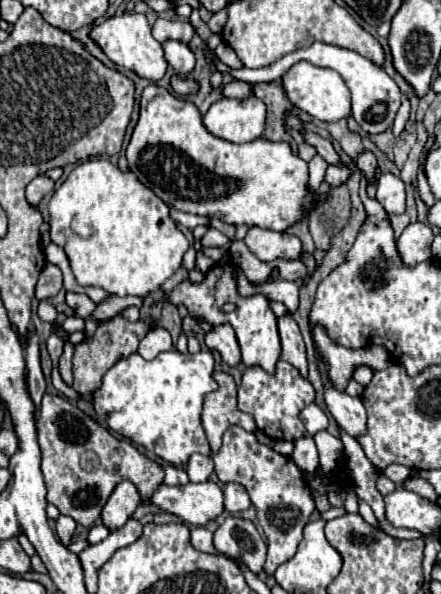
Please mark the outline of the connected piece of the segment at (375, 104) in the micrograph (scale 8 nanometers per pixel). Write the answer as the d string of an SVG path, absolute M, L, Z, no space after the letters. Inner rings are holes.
M314 42L312 46L308 48L300 48L300 50L294 50L290 54L286 54L282 60L266 66L266 68L256 68L256 70L246 70L246 68L228 68L226 72L250 72L250 78L246 82L250 84L258 84L258 82L272 82L272 80L278 80L290 66L294 66L296 62L300 60L308 60L312 62L314 66L324 66L324 68L332 68L336 70L342 80L346 82L350 94L352 94L352 116L354 120L362 126L364 132L368 134L378 134L378 132L384 132L392 126L392 120L398 112L398 106L402 102L402 96L400 96L400 90L396 86L396 82L374 62L370 62L368 58L360 56L358 52L354 50L346 50L346 48L340 48L340 46L332 46L332 44L324 44L324 42Z

